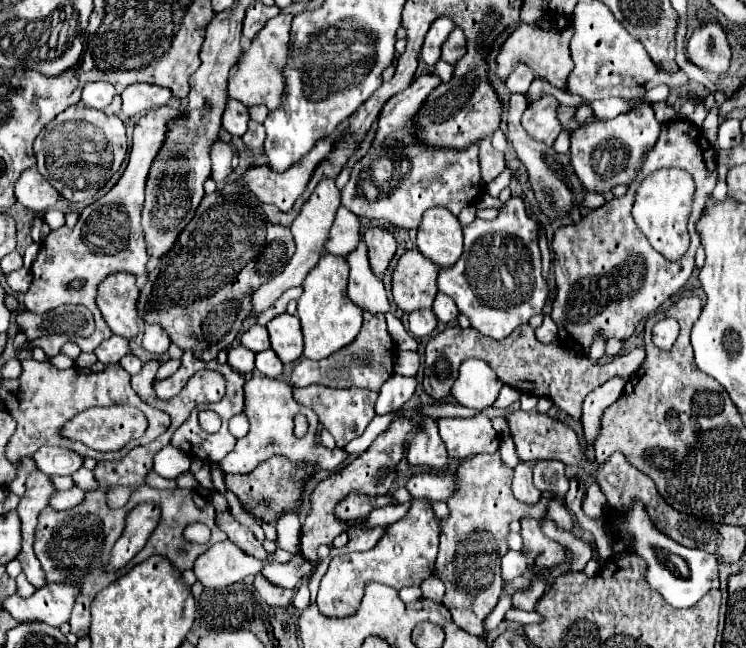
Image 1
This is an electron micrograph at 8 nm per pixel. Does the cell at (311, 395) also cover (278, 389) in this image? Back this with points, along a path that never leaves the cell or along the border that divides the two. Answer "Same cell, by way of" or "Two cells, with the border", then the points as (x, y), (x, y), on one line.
Two cells, with the border (292, 386), (294, 400), (298, 404), (301, 404), (302, 406), (307, 406), (308, 408), (314, 410), (314, 412), (318, 415), (319, 424)

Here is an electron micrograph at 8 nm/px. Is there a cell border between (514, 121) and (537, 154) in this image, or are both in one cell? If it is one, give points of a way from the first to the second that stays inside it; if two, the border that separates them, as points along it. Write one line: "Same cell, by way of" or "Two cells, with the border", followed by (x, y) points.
Same cell, by way of (536, 154)

